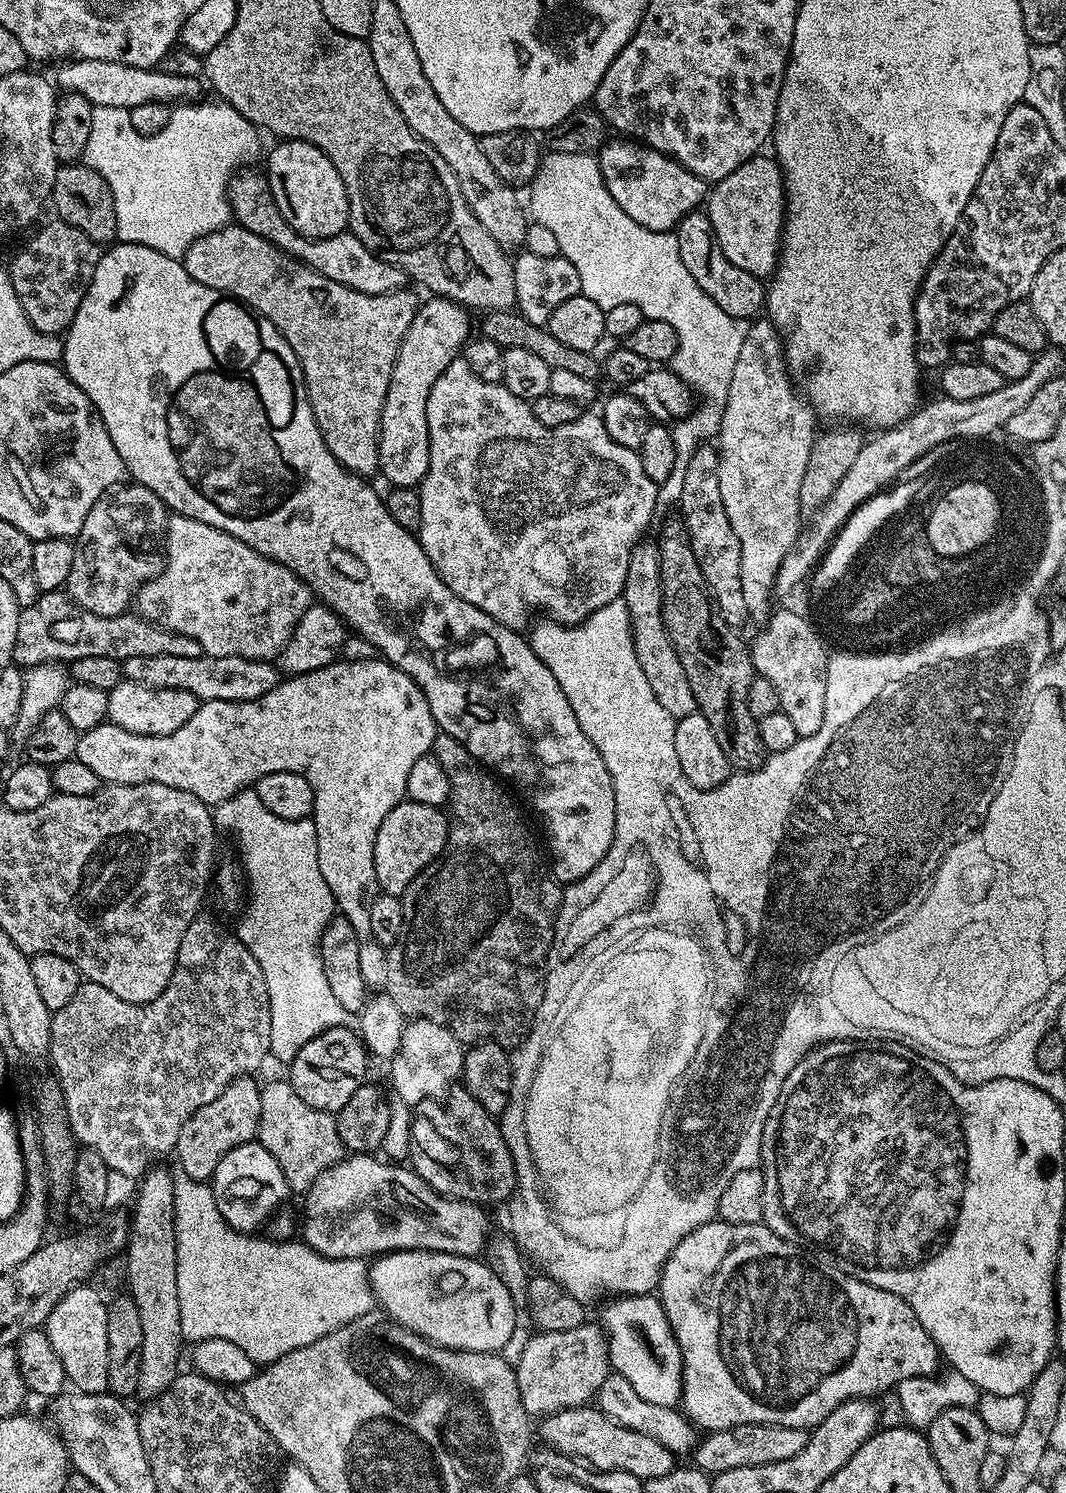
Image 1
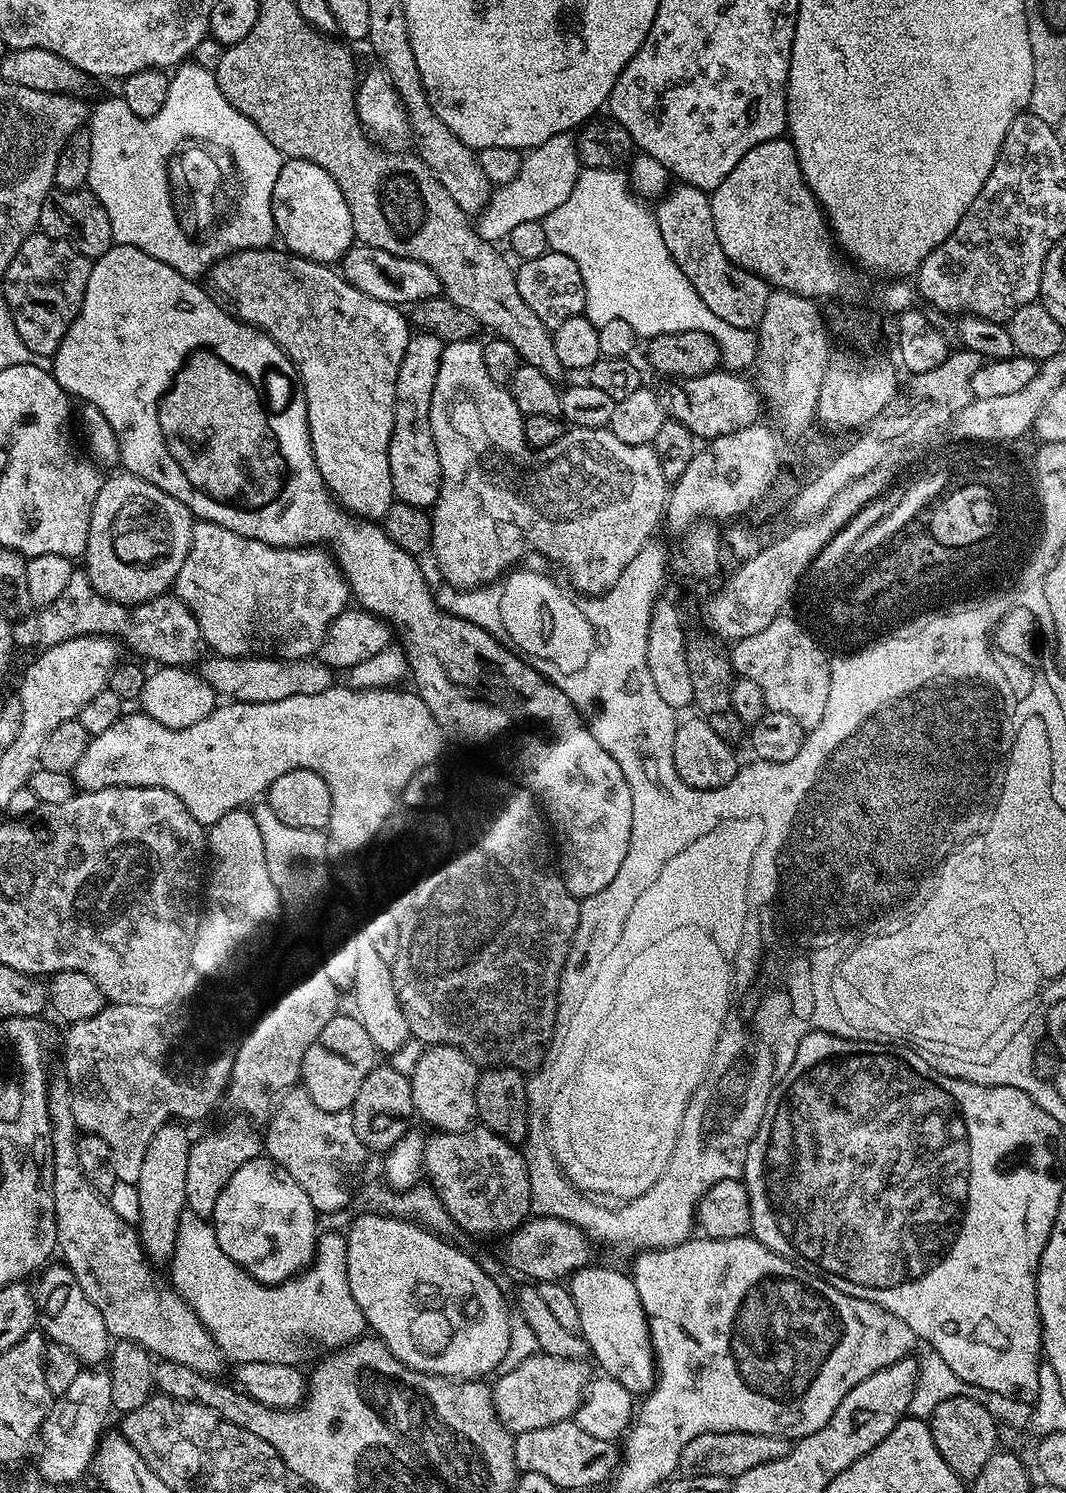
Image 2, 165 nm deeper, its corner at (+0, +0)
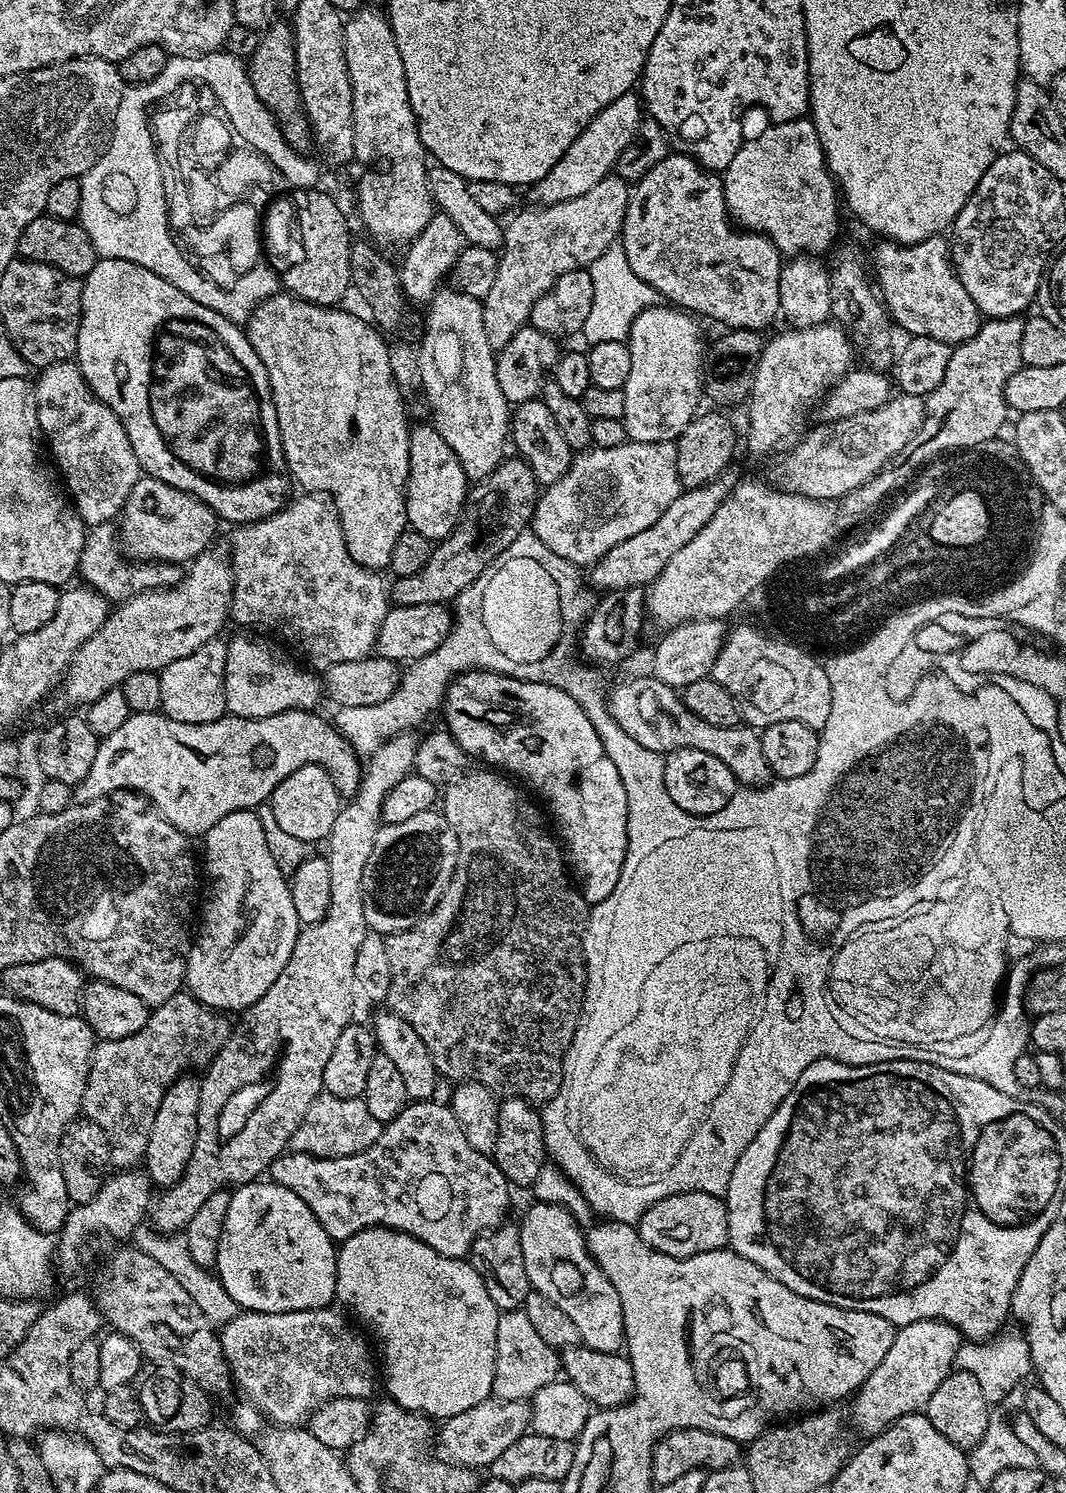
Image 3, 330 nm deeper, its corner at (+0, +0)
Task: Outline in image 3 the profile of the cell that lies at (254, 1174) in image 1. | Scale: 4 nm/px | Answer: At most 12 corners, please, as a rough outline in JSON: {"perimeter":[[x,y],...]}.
{"perimeter":[[294,1190],[232,1192],[214,1272],[249,1312],[327,1308],[337,1245]]}

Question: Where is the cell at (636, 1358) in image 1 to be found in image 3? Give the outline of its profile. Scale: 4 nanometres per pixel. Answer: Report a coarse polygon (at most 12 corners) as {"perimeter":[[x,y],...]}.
{"perimeter":[[561,1206],[518,1227],[533,1291],[585,1347],[624,1344],[621,1298]]}

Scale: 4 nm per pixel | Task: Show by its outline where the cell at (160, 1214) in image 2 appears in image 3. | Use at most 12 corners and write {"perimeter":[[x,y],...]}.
{"perimeter":[[200,1080],[162,1097],[142,1161],[157,1189],[186,1170],[198,1138]]}

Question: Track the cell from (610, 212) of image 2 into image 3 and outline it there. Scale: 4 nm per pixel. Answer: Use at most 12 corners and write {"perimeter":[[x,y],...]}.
{"perimeter":[[623,247],[588,268],[594,306],[583,339],[627,341],[658,293],[628,265]]}

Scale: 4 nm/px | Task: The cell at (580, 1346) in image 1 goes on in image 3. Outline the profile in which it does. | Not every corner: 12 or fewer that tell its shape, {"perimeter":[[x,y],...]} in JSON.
{"perimeter":[[489,1398],[447,1417],[441,1460],[487,1469],[529,1431],[525,1401]]}

